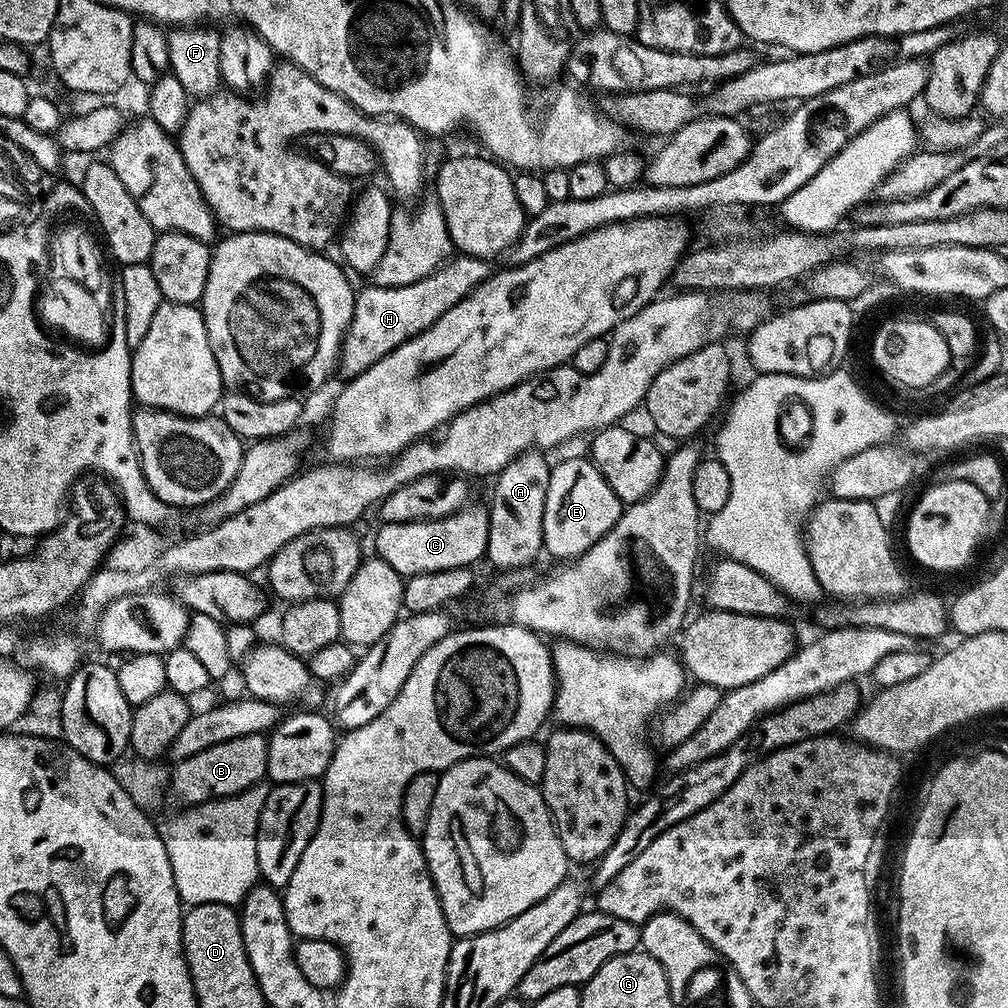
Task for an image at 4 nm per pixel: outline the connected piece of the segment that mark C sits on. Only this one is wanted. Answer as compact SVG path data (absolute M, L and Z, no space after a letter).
M469 503L459 508L454 514L443 516L437 520L415 520L414 522L398 522L397 524L379 525L376 532L375 555L381 560L390 562L394 570L402 577L413 576L414 574L426 574L434 570L450 570L454 566L472 566L475 560L483 561L488 550L488 509L482 503Z

